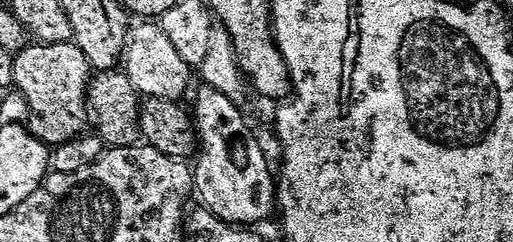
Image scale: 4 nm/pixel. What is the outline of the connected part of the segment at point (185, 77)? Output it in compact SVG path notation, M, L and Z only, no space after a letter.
M140 19L129 24L128 36L124 42L122 72L138 94L176 101L185 93L193 70L182 60L159 23L152 19Z

